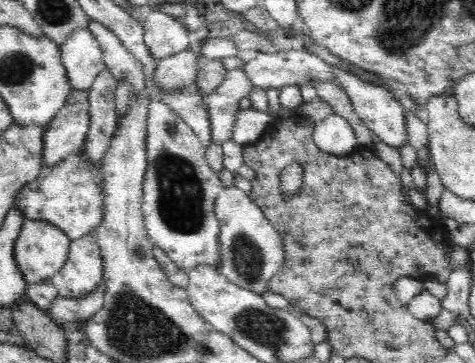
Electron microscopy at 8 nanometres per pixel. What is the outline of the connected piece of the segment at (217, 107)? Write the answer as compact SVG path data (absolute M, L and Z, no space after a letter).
M237 67L228 70L224 81L206 97L212 124L211 132L216 144L223 147L223 143L233 139L237 113L244 109L241 101L248 99L253 88L242 67Z

